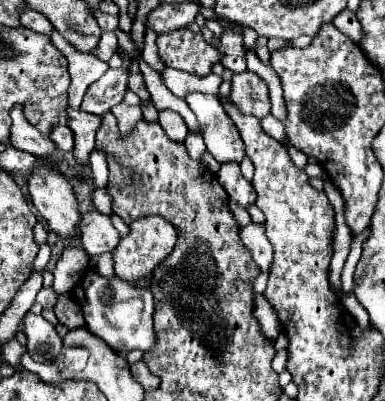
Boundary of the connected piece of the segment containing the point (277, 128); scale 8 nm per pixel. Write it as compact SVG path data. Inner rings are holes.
M267 116L267 118L263 118L261 120L261 124L263 124L263 130L271 136L271 138L275 138L277 142L281 142L281 144L287 144L287 136L285 136L285 128L283 128L283 124L275 118L275 116Z

